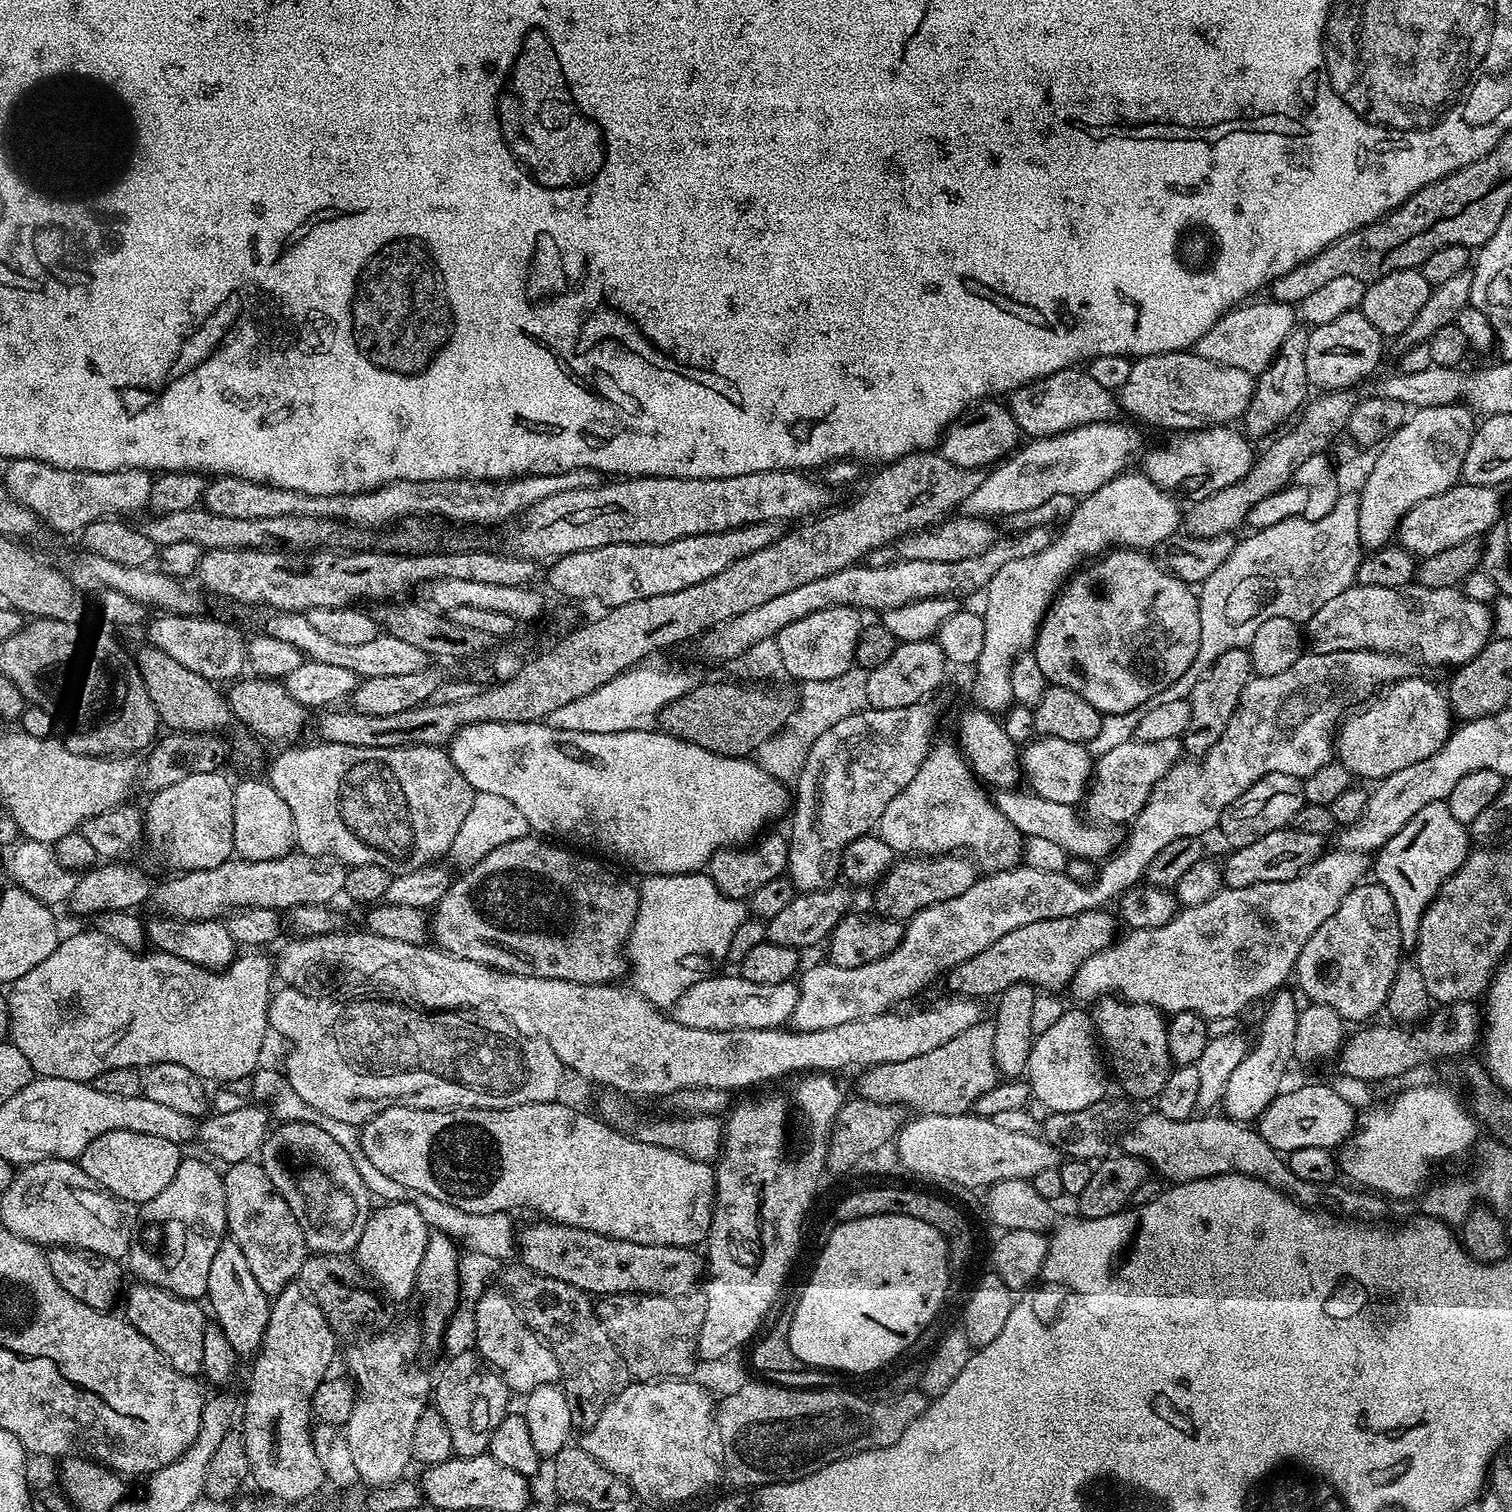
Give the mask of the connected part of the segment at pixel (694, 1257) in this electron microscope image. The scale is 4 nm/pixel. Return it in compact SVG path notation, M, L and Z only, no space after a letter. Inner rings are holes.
M541 1219L540 1224L528 1224L518 1232L518 1258L525 1268L534 1270L546 1278L558 1278L578 1290L596 1298L617 1296L620 1292L647 1292L650 1296L684 1296L697 1291L706 1272L706 1260L696 1248L674 1246L642 1246L638 1242L616 1240L571 1228L565 1224L553 1224Z

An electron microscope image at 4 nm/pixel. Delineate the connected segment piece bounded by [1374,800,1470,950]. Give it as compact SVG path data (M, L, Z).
M1436 800L1430 806L1422 806L1422 810L1418 810L1418 814L1414 814L1414 818L1410 818L1410 822L1375 853L1374 880L1387 890L1394 902L1401 949L1415 949L1422 914L1426 914L1440 887L1468 861L1469 851L1469 829L1450 814L1448 803Z

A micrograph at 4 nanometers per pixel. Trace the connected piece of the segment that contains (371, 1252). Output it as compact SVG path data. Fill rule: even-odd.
M385 1203L380 1207L366 1222L366 1230L362 1230L362 1238L358 1238L354 1259L365 1277L389 1301L404 1300L416 1292L418 1266L422 1266L422 1254L426 1252L430 1229L412 1203Z

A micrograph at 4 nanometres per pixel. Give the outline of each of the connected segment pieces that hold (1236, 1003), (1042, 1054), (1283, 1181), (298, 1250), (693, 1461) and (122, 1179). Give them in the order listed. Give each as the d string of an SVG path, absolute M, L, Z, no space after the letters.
M1332 850L1315 860L1303 872L1300 872L1296 877L1288 881L1282 882L1262 882L1258 886L1242 886L1241 888L1225 888L1222 887L1219 892L1216 892L1208 902L1202 905L1194 906L1193 908L1181 907L1176 913L1176 917L1170 922L1166 922L1166 926L1154 926L1150 930L1138 930L1133 928L1125 931L1119 938L1113 940L1109 948L1104 948L1098 954L1094 954L1094 958L1088 958L1082 964L1076 977L1070 985L1070 993L1076 1000L1089 1000L1095 1002L1103 997L1113 995L1122 1000L1129 1000L1132 1004L1149 1004L1151 1008L1157 1008L1158 1011L1165 1014L1174 1012L1193 1012L1199 1016L1203 1016L1209 1022L1215 1020L1228 1020L1231 1016L1239 1014L1243 1008L1251 1006L1255 1000L1271 997L1272 993L1283 989L1284 984L1293 975L1296 963L1298 962L1298 954L1302 954L1302 946L1306 946L1306 942L1310 942L1310 934L1314 934L1314 930L1318 930L1318 926L1330 919L1337 912L1341 905L1342 899L1346 898L1346 894L1350 890L1357 887L1367 879L1367 872L1372 868L1371 857L1364 852Z
M1067 1009L1050 1029L1035 1037L1026 1076L1033 1095L1043 1101L1051 1113L1060 1115L1073 1110L1082 1110L1105 1097L1106 1070L1096 1048L1099 1054L1095 1024L1086 1010L1084 1012Z
M1155 1110L1149 1112L1149 1116L1142 1117L1140 1121L1137 1119L1119 1137L1118 1144L1124 1147L1121 1149L1127 1155L1145 1160L1155 1171L1157 1168L1161 1172L1157 1173L1165 1181L1201 1180L1221 1176L1227 1172L1241 1172L1247 1176L1259 1176L1267 1184L1280 1192L1285 1192L1296 1203L1303 1204L1306 1208L1316 1210L1323 1205L1320 1204L1323 1200L1328 1204L1336 1200L1335 1211L1345 1218L1359 1218L1364 1222L1376 1222L1381 1219L1380 1212L1376 1209L1377 1193L1359 1190L1354 1186L1336 1189L1336 1186L1325 1187L1323 1184L1302 1182L1294 1178L1294 1174L1288 1169L1287 1159L1281 1153L1275 1152L1261 1138L1259 1131L1247 1123L1229 1120L1224 1114L1219 1114L1220 1116L1204 1114L1201 1115L1204 1116L1201 1120L1199 1118L1175 1120L1166 1118Z
M255 1159L227 1165L223 1169L222 1175L226 1190L227 1235L236 1243L238 1250L242 1250L246 1262L250 1265L250 1274L254 1274L258 1286L262 1286L262 1290L269 1298L274 1298L285 1286L293 1283L299 1277L304 1261L310 1255L302 1230L298 1226L294 1214L290 1214L290 1206L286 1206L282 1194L278 1194L278 1190L274 1190L270 1178Z
M669 1378L666 1380L658 1380L655 1382L629 1382L623 1390L612 1399L606 1406L606 1410L602 1410L602 1418L598 1418L598 1422L594 1422L594 1426L587 1429L583 1433L584 1437L578 1440L579 1447L586 1450L586 1454L590 1454L598 1461L598 1463L608 1468L615 1476L626 1478L629 1489L633 1493L636 1492L644 1500L649 1500L652 1504L680 1504L683 1500L692 1500L699 1492L704 1492L707 1488L712 1488L719 1482L720 1476L722 1480L722 1464L719 1459L716 1460L708 1453L708 1439L714 1436L714 1396L713 1393L703 1388L692 1378Z
M118 1129L94 1138L79 1156L78 1163L97 1188L103 1188L125 1205L143 1206L158 1198L158 1194L170 1186L170 1178L174 1178L182 1159L180 1152L181 1145L166 1142L166 1138Z

